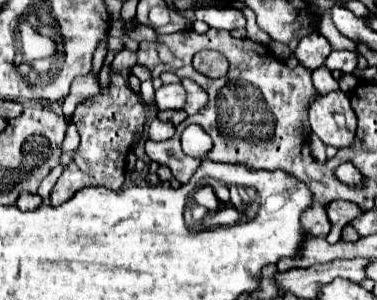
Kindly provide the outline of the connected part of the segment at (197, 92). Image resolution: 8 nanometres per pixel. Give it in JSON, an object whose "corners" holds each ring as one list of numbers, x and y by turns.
{"corners":[[182,79,181,82,187,92,186,103,183,110,189,116,202,111,202,109,208,105,208,93,190,79]]}

